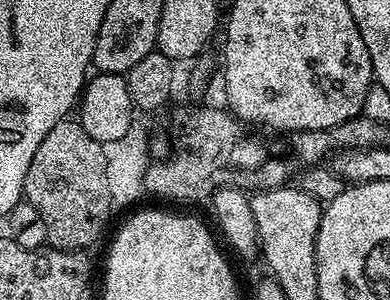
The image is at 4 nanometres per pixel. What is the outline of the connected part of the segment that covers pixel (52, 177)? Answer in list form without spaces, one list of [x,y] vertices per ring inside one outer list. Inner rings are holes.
[[[67,118],[61,120],[48,132],[47,138],[40,142],[32,163],[25,174],[23,197],[35,206],[44,218],[44,227],[48,229],[46,243],[51,248],[63,250],[86,250],[89,244],[102,232],[106,219],[112,216],[110,196],[106,177],[106,159],[102,153],[102,144],[89,137],[81,121]]]

